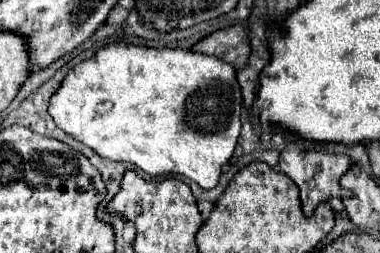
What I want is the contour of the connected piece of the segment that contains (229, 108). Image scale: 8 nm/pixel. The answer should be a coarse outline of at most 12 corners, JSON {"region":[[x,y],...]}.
{"region":[[108,44],[56,126],[150,176],[218,184],[240,134],[230,64]]}

